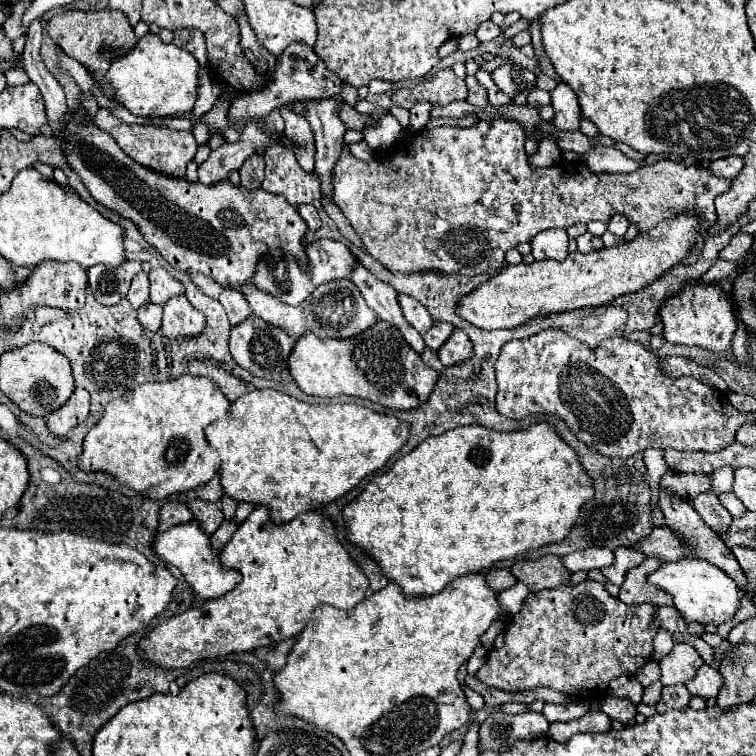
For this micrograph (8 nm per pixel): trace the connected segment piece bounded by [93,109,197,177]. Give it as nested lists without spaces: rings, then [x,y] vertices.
[[[99,109],[93,121],[99,125],[99,129],[111,133],[111,137],[133,161],[145,167],[151,167],[159,173],[185,177],[185,167],[195,157],[195,151],[197,151],[197,141],[191,131],[171,131],[171,129],[155,127],[155,125],[127,125],[125,121],[115,117],[109,109]]]

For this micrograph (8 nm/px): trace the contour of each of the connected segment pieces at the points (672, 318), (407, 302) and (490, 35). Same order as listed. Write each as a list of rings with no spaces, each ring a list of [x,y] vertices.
[[[691,281],[683,291],[669,297],[661,303],[661,321],[665,325],[663,337],[669,343],[681,343],[681,345],[697,345],[703,349],[709,349],[713,353],[721,353],[725,357],[731,357],[731,337],[737,329],[737,321],[733,315],[733,307],[725,295],[725,291],[711,283]]]
[[[401,293],[401,295],[399,295],[399,305],[401,305],[401,309],[403,309],[405,319],[407,319],[421,335],[433,325],[433,319],[431,319],[429,311],[427,311],[421,303],[417,303],[415,297]]]
[[[487,21],[487,23],[481,23],[475,31],[479,43],[487,43],[487,41],[493,41],[495,37],[499,37],[501,33],[501,27],[497,27],[493,21]]]

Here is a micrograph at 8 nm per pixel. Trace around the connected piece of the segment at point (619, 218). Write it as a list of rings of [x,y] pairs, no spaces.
[[[613,215],[611,221],[609,221],[609,231],[611,231],[613,235],[617,235],[617,237],[623,237],[623,235],[627,233],[629,225],[631,225],[629,219],[625,219],[623,215]]]

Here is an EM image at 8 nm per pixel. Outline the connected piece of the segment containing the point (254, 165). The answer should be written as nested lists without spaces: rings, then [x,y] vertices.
[[[261,155],[249,157],[249,159],[241,165],[241,169],[239,169],[241,185],[247,187],[247,189],[257,189],[257,187],[261,187],[263,169],[265,169],[265,161],[263,161]]]

